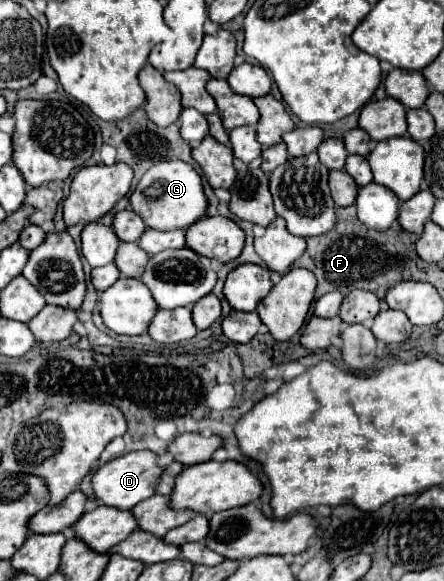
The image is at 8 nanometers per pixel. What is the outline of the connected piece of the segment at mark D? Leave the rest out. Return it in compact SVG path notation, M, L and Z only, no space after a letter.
M132 451L124 457L112 459L112 461L104 463L102 467L98 467L96 473L92 475L92 491L94 491L96 501L100 501L102 505L108 505L108 507L116 507L116 509L132 509L136 503L154 495L156 479L162 473L156 459L158 457L150 451Z

